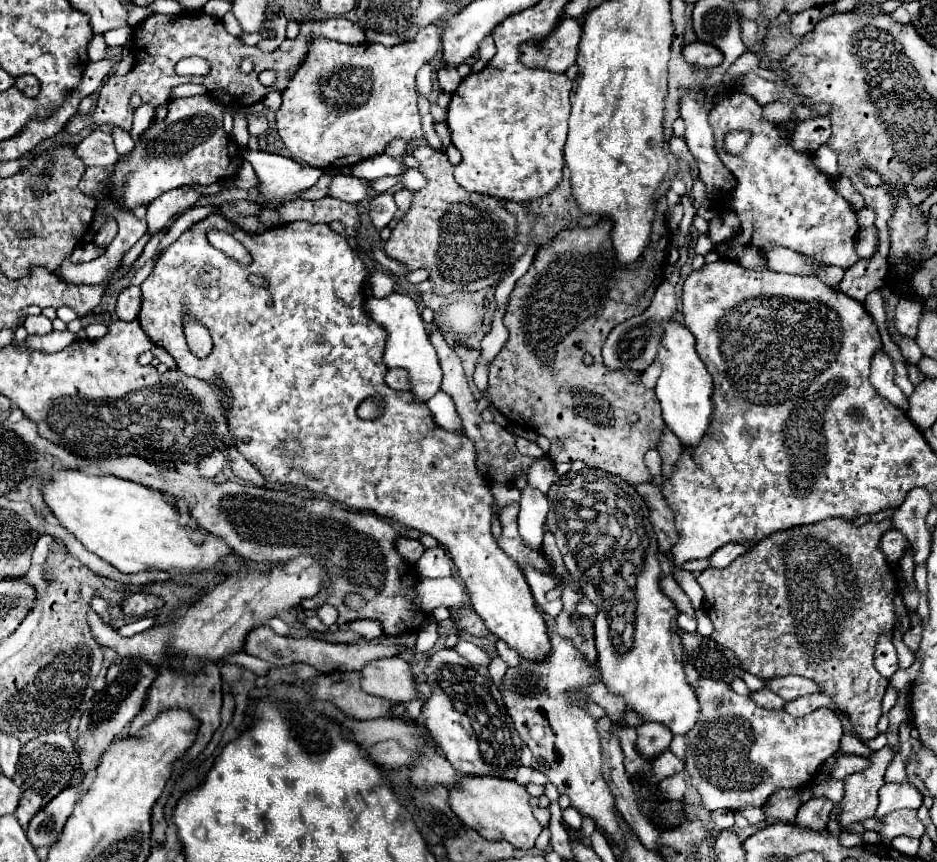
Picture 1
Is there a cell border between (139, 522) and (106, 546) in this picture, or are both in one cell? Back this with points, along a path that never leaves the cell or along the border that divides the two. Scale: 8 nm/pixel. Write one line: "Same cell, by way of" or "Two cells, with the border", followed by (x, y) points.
Same cell, by way of (115, 540)

